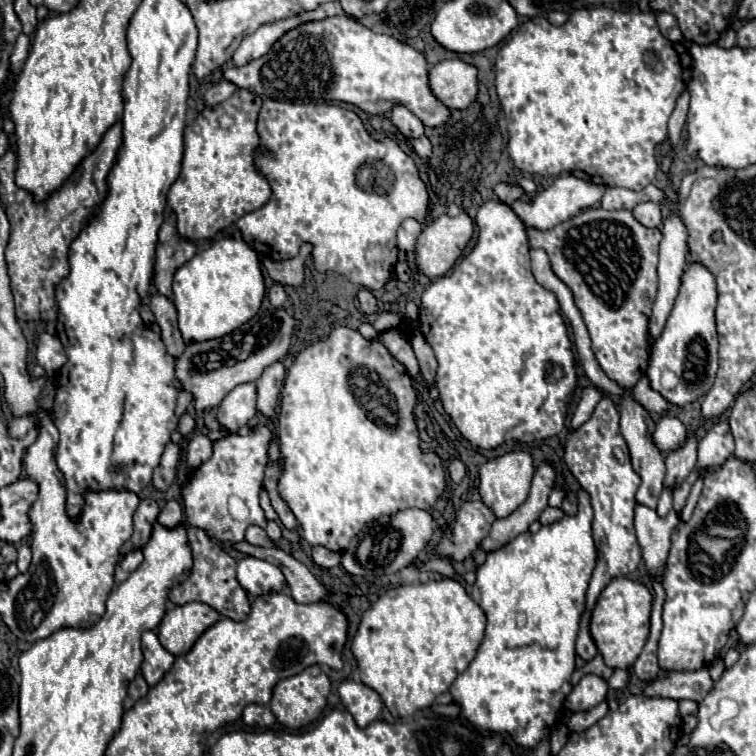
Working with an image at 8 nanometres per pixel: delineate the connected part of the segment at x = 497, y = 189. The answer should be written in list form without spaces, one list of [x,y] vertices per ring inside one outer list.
[[[495,184],[493,186],[493,192],[497,194],[497,198],[499,200],[503,200],[505,204],[511,204],[513,200],[517,200],[517,198],[521,198],[525,192],[519,188],[519,186],[511,186],[511,184]]]

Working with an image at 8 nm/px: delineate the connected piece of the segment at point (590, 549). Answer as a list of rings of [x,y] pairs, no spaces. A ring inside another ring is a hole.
[[[579,490],[577,492],[577,498],[579,498],[579,508],[577,508],[577,514],[571,516],[571,518],[563,518],[559,522],[553,522],[553,526],[541,526],[541,530],[537,534],[519,534],[515,540],[511,540],[509,544],[505,544],[503,548],[491,552],[487,556],[487,562],[483,566],[477,568],[477,580],[473,584],[473,590],[471,590],[471,598],[483,608],[483,612],[487,614],[487,630],[485,630],[485,638],[477,650],[477,656],[473,658],[473,662],[467,666],[467,670],[463,674],[457,676],[457,680],[451,684],[451,694],[453,694],[453,700],[459,702],[463,706],[463,716],[477,728],[483,728],[483,730],[491,730],[491,732],[509,732],[513,736],[513,740],[521,746],[527,746],[527,748],[533,748],[537,746],[537,742],[541,738],[545,738],[549,734],[549,728],[551,728],[551,722],[557,720],[559,712],[561,712],[561,706],[563,706],[563,700],[567,698],[567,694],[571,692],[571,674],[575,670],[575,638],[577,638],[577,632],[579,632],[579,618],[581,618],[581,612],[585,610],[585,592],[587,592],[587,584],[589,584],[589,578],[591,578],[591,572],[595,568],[595,560],[597,560],[597,548],[593,544],[593,538],[591,538],[591,502],[589,502],[589,494],[585,490]]]

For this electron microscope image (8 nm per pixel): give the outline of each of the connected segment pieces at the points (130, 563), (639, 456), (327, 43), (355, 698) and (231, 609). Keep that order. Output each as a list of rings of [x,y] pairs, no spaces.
[[[133,550],[127,556],[123,556],[121,562],[115,568],[115,584],[121,584],[141,562],[143,562],[143,552],[141,550]]]
[[[629,394],[623,396],[619,410],[621,410],[621,434],[623,434],[623,438],[629,446],[631,464],[633,464],[635,472],[641,478],[641,486],[637,490],[637,502],[645,504],[649,508],[657,508],[657,498],[663,490],[663,480],[665,480],[665,464],[663,464],[663,454],[651,442],[651,432],[655,428],[655,422],[651,420],[649,412],[639,402],[635,402]]]
[[[333,16],[293,28],[263,58],[247,66],[229,66],[223,70],[223,78],[273,100],[337,100],[353,104],[371,116],[383,116],[401,104],[425,126],[437,128],[449,122],[451,110],[431,92],[427,66],[425,56],[413,46],[389,34],[377,34],[347,16]]]
[[[353,680],[341,682],[339,696],[341,696],[341,702],[345,704],[345,708],[355,718],[359,728],[365,728],[367,724],[371,724],[373,720],[379,718],[383,700],[373,688],[365,686],[363,682],[353,682]]]
[[[187,526],[187,538],[189,538],[189,546],[193,552],[193,568],[191,568],[189,578],[169,592],[169,600],[177,606],[197,600],[197,602],[211,606],[213,610],[217,610],[225,618],[231,618],[237,622],[247,620],[251,606],[249,606],[247,592],[241,588],[241,584],[235,578],[235,566],[237,566],[235,560],[217,542],[213,542],[207,536],[207,532],[201,528]]]

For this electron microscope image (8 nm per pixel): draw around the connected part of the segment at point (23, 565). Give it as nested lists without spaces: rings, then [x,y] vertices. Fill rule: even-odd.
[[[23,544],[19,548],[19,558],[17,558],[17,566],[19,566],[19,572],[25,572],[31,564],[31,546],[29,544]]]

